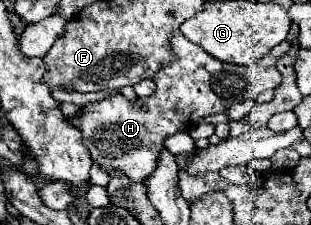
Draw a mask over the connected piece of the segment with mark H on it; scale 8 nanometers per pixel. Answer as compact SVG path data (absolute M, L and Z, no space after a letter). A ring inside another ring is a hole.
M173 33L171 49L175 51L177 61L165 65L155 75L155 95L149 99L139 99L137 105L127 101L123 95L89 103L89 107L83 107L81 117L73 119L73 125L77 125L83 133L83 143L89 147L91 159L97 161L107 173L121 169L133 181L147 179L159 161L159 151L167 135L197 125L201 117L223 113L233 103L257 99L263 91L279 87L281 73L277 71L277 59L289 53L285 43L279 43L255 65L241 67L213 59L213 55L191 43L183 37L183 33Z

